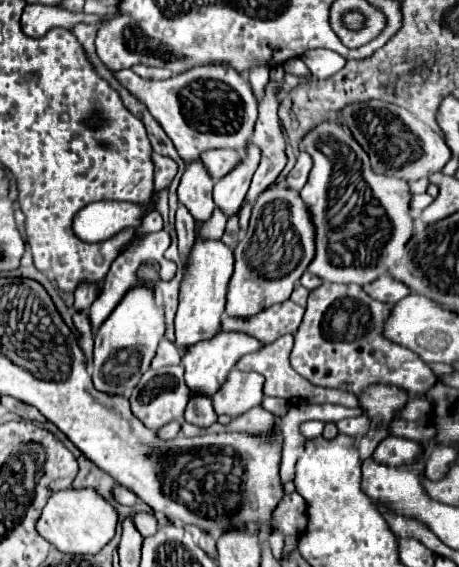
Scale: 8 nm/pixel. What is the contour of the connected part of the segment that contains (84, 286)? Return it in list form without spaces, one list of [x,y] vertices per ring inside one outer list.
[[[80,282],[80,286],[74,290],[74,296],[76,296],[74,308],[76,310],[88,310],[92,306],[92,302],[98,298],[98,294],[100,294],[100,284]]]

